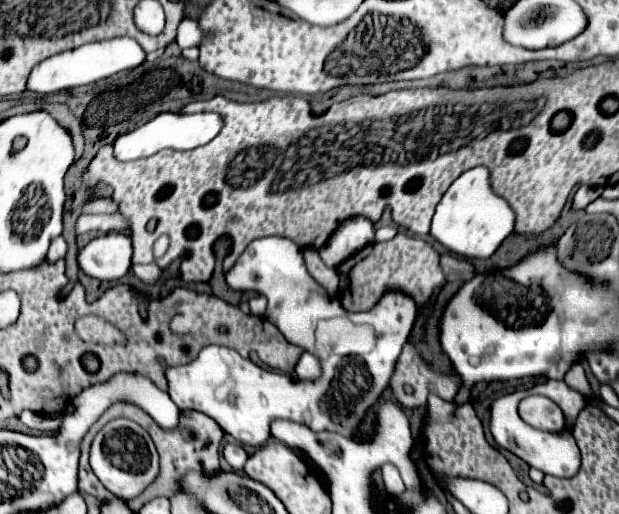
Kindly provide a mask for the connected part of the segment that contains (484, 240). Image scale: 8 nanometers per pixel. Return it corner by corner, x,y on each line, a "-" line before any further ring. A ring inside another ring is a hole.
473,167
465,171
443,195
431,223
431,235
457,255
469,259
489,259
501,241
513,231
515,215
505,199
495,195
489,185
489,171

